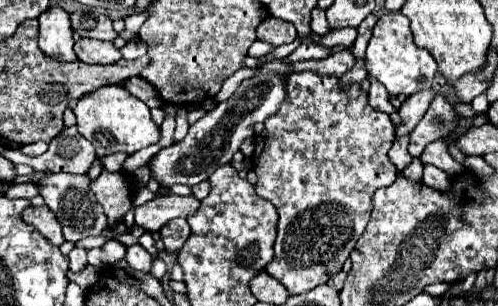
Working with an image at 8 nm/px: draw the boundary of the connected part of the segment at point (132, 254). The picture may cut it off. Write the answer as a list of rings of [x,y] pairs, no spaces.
[[[131,245],[127,247],[127,263],[131,269],[135,271],[143,271],[143,273],[151,273],[151,265],[153,265],[153,257],[141,247],[141,245]]]

